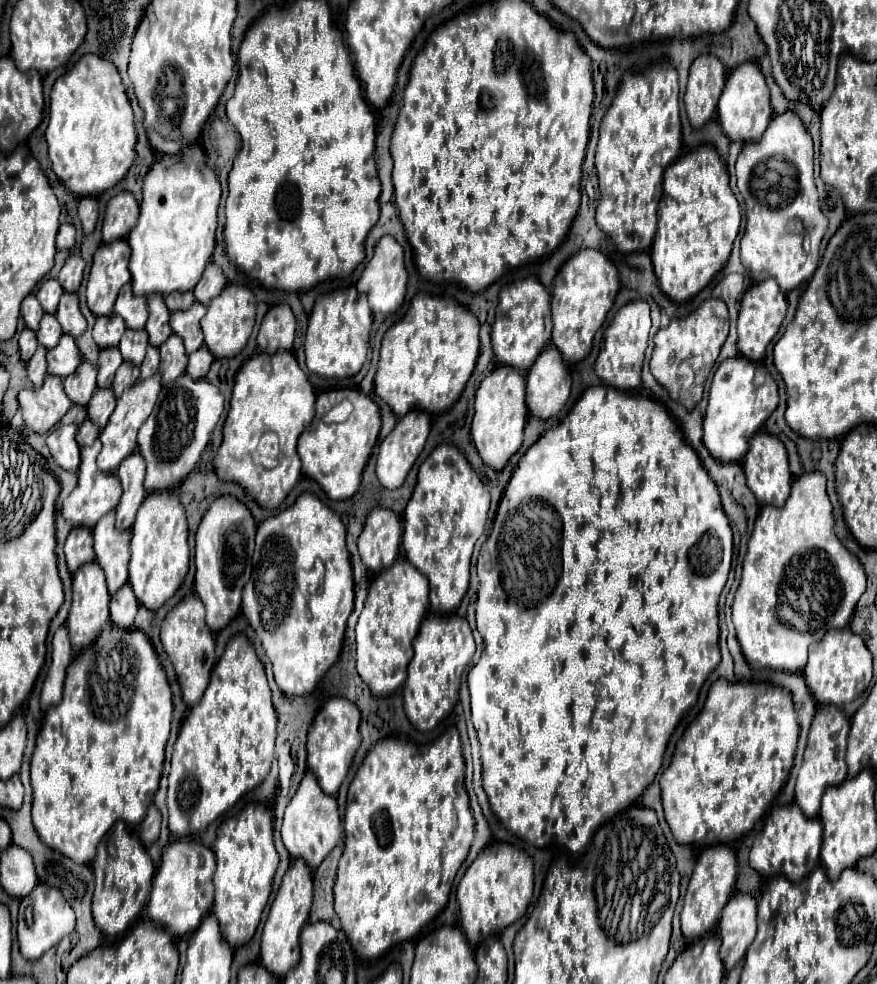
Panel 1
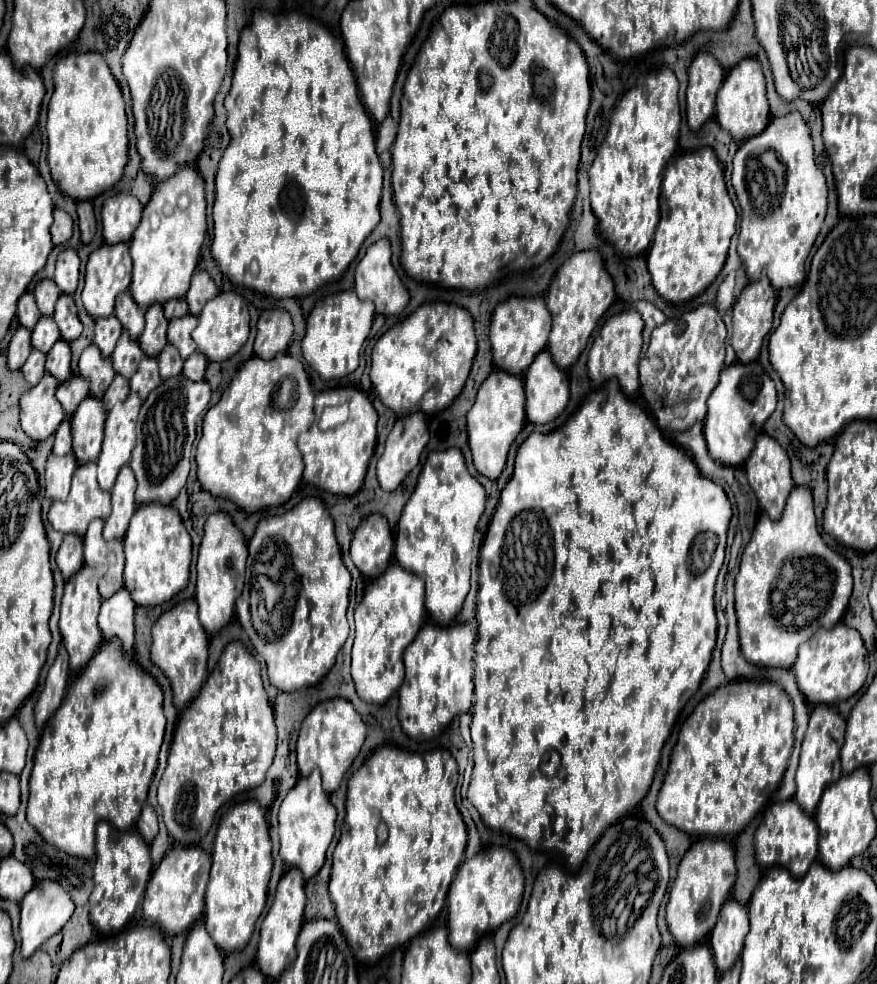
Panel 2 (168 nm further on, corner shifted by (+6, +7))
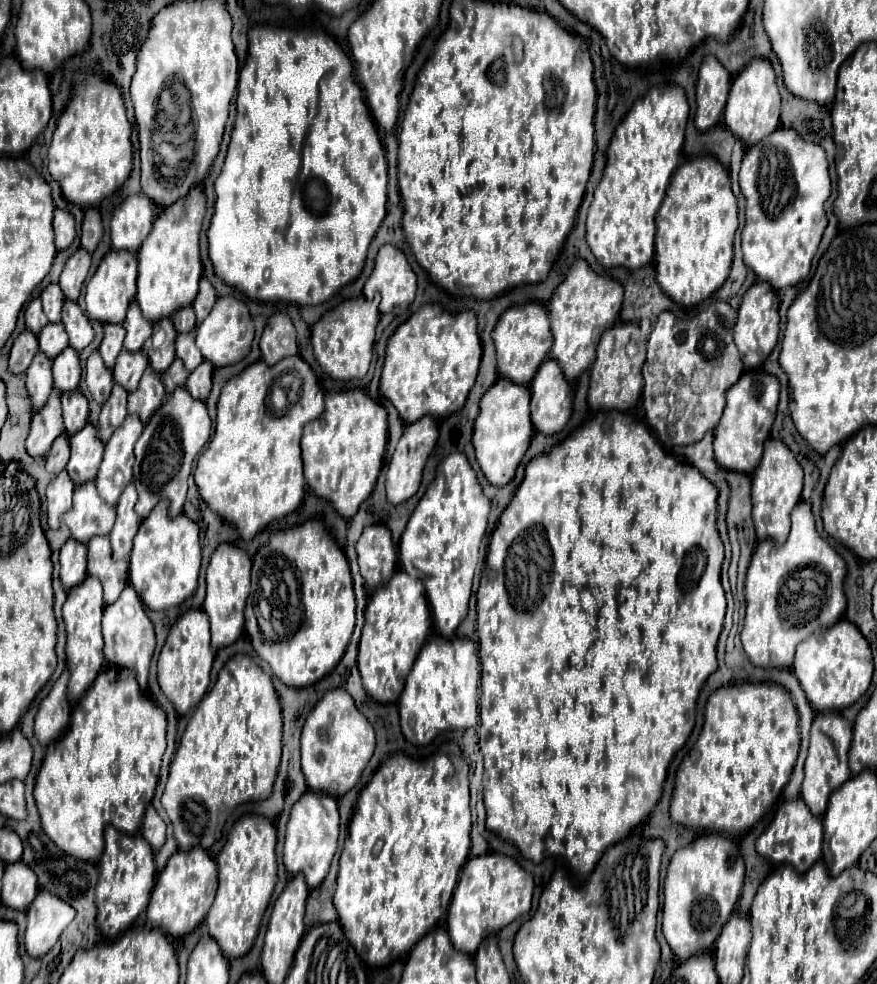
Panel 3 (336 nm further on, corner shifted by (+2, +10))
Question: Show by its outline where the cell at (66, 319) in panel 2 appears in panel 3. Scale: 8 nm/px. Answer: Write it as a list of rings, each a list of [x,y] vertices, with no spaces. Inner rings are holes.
[[[65,300],[63,304],[63,324],[69,334],[69,346],[81,352],[91,340],[93,340],[93,328],[89,324],[89,318],[83,314],[83,310],[73,300]]]

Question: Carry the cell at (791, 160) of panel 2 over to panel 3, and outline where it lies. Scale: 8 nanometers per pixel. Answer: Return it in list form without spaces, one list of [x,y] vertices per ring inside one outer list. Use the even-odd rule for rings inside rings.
[[[777,128],[763,142],[749,146],[741,170],[739,186],[745,196],[743,260],[775,290],[807,280],[811,260],[827,228],[825,202],[831,196],[831,180],[825,150],[819,144],[803,142],[793,128]]]

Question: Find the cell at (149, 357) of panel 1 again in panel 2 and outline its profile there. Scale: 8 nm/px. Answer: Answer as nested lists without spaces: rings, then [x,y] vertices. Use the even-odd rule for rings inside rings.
[[[143,357],[139,371],[131,377],[131,393],[137,393],[143,401],[147,399],[147,395],[151,393],[151,389],[155,389],[161,383],[159,377],[159,367],[157,367],[157,359],[153,357]]]

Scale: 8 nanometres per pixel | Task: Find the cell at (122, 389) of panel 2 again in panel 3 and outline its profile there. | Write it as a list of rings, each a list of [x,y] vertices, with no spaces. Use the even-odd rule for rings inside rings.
[[[115,384],[109,400],[103,404],[103,410],[101,410],[101,416],[99,416],[99,438],[103,442],[107,442],[107,438],[125,420],[125,416],[127,416],[127,396],[129,396],[129,392],[123,386]]]

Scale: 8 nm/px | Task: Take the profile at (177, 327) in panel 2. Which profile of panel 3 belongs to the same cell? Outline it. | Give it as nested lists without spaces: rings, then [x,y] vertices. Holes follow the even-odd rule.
[[[183,332],[177,336],[177,356],[185,362],[189,372],[195,370],[199,362],[203,362],[203,356],[195,346],[195,332]]]

